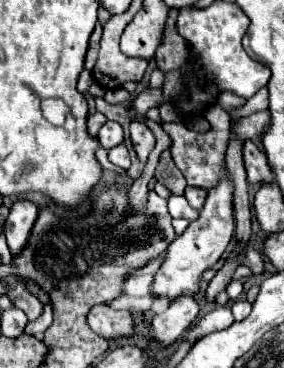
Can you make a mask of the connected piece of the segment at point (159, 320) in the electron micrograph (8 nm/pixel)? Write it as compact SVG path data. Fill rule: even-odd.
M181 296L171 302L171 306L163 314L157 314L151 320L151 338L159 342L161 348L169 348L195 322L197 316L199 304L189 296Z

